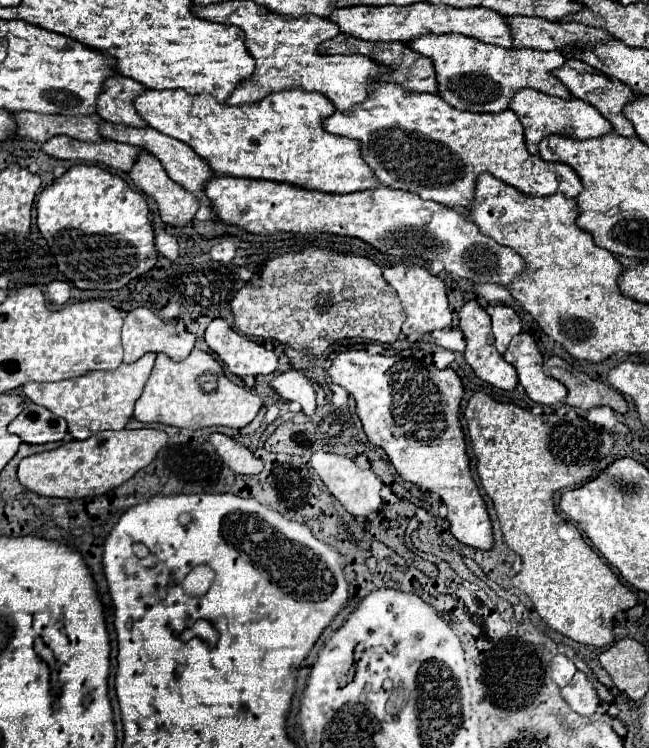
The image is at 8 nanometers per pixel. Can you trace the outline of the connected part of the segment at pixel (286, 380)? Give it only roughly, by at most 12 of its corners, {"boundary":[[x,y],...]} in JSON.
{"boundary":[[300,370],[278,374],[270,386],[314,414],[316,392]]}

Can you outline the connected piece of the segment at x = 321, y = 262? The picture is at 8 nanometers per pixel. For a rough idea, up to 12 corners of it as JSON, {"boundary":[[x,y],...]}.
{"boundary":[[282,254],[232,300],[252,338],[326,356],[394,344],[406,320],[382,268]]}

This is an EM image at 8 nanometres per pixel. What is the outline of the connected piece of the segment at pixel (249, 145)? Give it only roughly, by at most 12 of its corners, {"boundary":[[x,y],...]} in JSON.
{"boundary":[[146,90],[154,130],[218,176],[328,194],[378,186],[322,94],[254,104]]}

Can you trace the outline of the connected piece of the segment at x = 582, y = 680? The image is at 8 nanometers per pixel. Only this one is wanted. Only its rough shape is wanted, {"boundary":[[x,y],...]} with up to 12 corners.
{"boundary":[[584,672],[562,688],[574,712],[592,716],[600,698]]}

